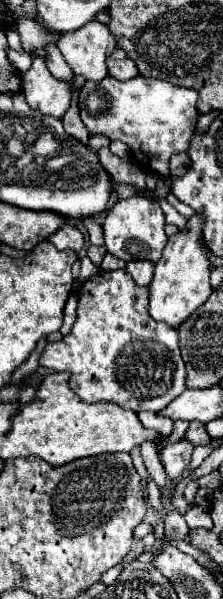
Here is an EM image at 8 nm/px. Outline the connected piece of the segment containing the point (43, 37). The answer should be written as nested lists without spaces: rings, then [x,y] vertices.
[[[19,19],[17,31],[19,31],[19,35],[21,35],[21,47],[23,47],[23,51],[27,51],[27,53],[31,53],[31,51],[35,51],[35,49],[41,49],[41,47],[47,45],[51,39],[53,39],[53,41],[59,39],[57,33],[53,33],[53,37],[51,37],[49,33],[45,33],[45,31],[41,29],[39,23],[35,23],[35,21],[31,21],[31,19]]]

